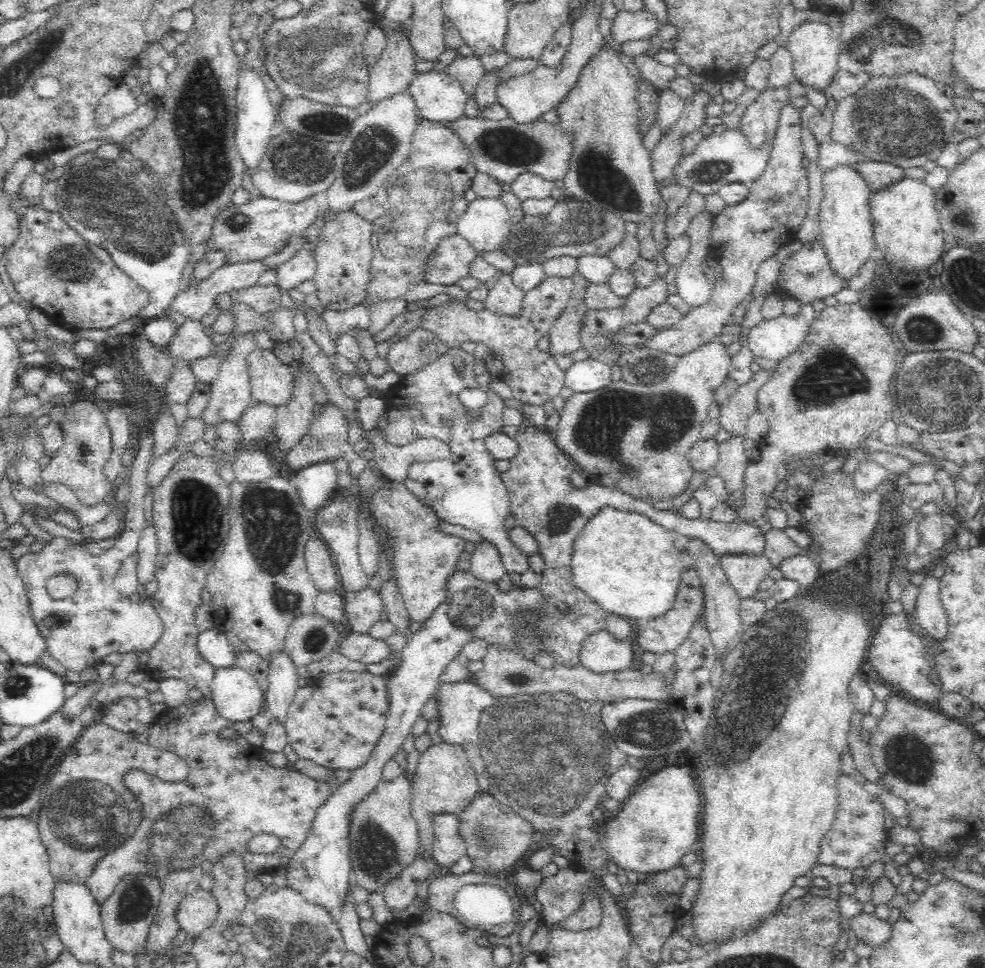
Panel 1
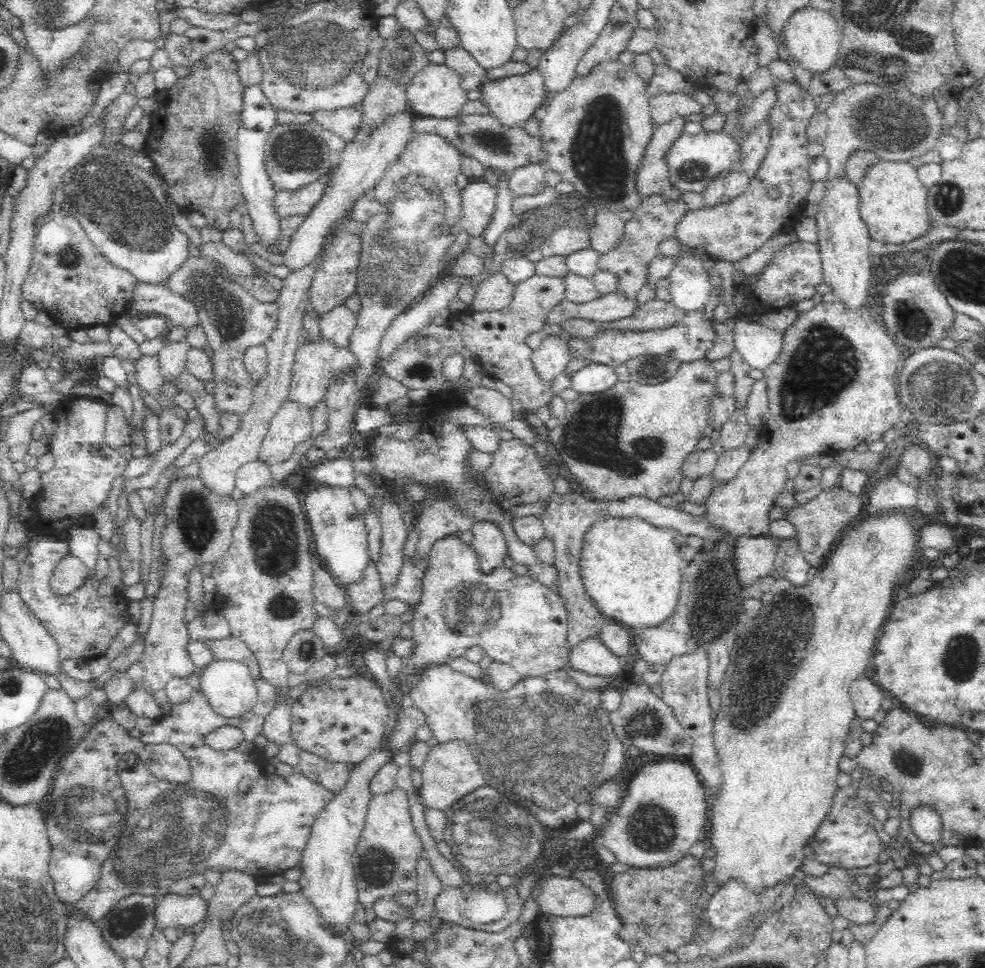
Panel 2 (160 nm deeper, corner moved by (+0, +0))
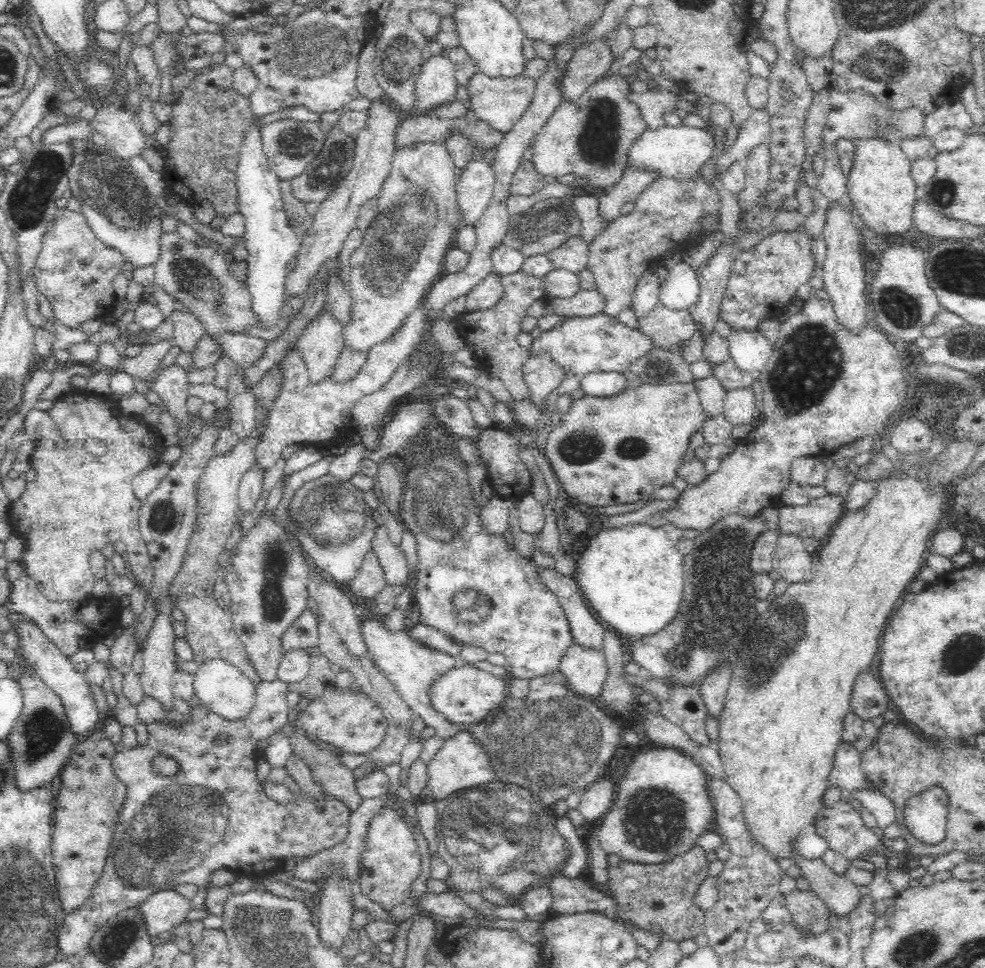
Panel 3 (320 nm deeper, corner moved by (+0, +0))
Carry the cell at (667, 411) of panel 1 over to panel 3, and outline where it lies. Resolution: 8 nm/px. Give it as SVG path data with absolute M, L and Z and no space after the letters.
M696 379L686 382L671 382L670 384L644 384L636 387L625 386L618 394L613 394L607 397L593 397L583 395L581 398L574 399L570 411L562 415L558 426L552 426L552 431L548 434L548 441L546 442L545 457L551 464L555 477L560 481L562 493L575 502L588 504L593 506L610 506L612 504L630 504L638 502L638 500L645 500L654 494L656 490L663 486L674 485L676 478L679 477L678 470L686 456L686 452L690 446L690 438L695 433L700 432L705 422L707 421L705 408L700 400L698 394L698 387L696 387Z

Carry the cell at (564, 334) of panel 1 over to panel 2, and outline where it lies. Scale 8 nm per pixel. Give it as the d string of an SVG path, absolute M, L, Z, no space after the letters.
M560 333L543 334L541 345L532 352L534 367L542 373L546 381L554 380L573 358L570 343Z

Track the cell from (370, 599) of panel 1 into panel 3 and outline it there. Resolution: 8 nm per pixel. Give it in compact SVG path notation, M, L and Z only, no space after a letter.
M371 550L366 554L356 578L349 581L350 592L363 602L370 602L384 588L385 583L385 572L376 553Z

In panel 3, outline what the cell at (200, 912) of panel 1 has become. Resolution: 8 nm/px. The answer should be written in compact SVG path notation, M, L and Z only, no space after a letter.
M173 889L152 894L140 904L149 935L151 937L168 936L170 931L180 926L192 911L190 903L191 900Z

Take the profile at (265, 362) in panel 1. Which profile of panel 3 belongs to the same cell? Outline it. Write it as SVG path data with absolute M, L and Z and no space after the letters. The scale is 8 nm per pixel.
M224 334L218 341L223 354L228 353L241 369L254 366L268 348L268 341L251 335Z

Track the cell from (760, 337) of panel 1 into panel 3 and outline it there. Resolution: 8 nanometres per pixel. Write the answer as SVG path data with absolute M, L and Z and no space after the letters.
M731 328L727 339L730 356L740 369L761 371L766 366L772 354L773 344L760 331Z

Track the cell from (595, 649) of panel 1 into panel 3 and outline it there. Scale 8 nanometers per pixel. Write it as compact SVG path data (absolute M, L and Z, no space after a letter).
M580 643L570 645L566 651L558 670L568 678L571 688L582 697L590 697L598 699L605 688L606 676L608 676L608 661L603 649L598 647L586 647Z

